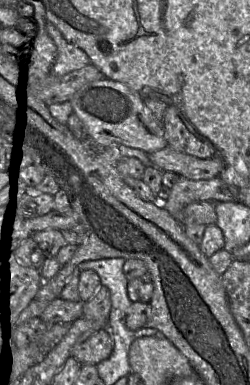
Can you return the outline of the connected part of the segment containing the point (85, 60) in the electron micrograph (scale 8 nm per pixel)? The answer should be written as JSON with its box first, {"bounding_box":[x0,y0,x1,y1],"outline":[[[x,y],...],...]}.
{"bounding_box":[46,21,91,78],"outline":[[[49,21],[46,24],[46,30],[51,34],[58,49],[58,55],[53,66],[55,77],[62,78],[91,64],[88,55],[78,46],[68,42]]]}

